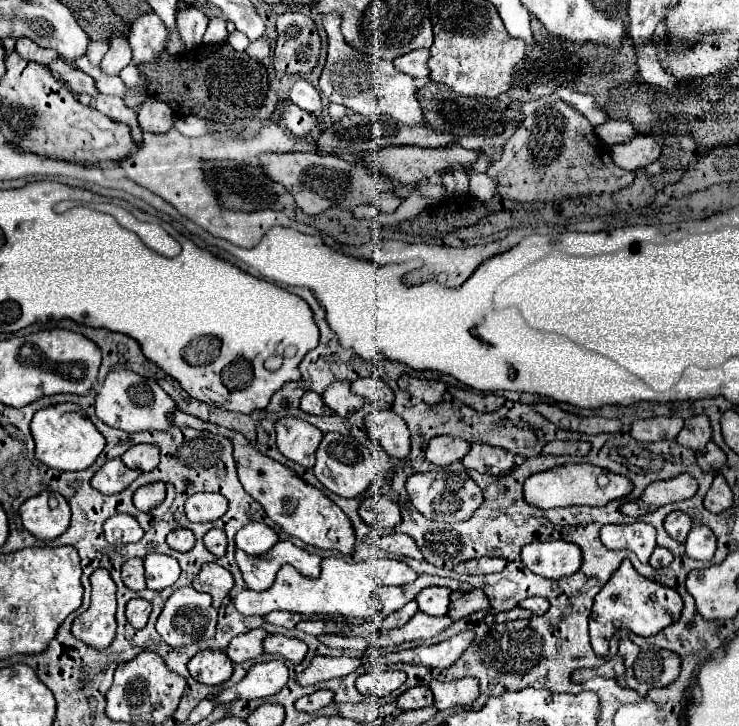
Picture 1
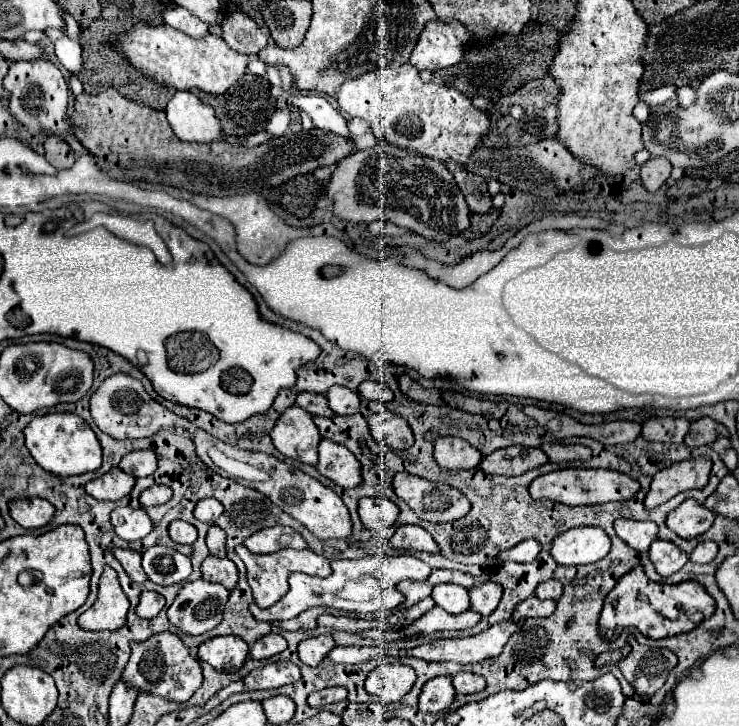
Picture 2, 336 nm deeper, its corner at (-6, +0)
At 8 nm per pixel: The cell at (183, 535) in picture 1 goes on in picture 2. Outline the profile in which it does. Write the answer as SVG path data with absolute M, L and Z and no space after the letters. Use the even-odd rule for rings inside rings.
M173 521L169 525L169 537L175 543L183 543L183 545L193 545L197 541L197 529L187 523L187 521Z

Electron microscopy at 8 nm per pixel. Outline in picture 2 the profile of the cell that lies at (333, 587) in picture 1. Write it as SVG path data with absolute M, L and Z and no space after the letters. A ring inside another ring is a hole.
M369 555L355 561L331 561L333 573L325 579L311 577L305 573L291 573L289 577L289 591L271 607L261 609L255 603L249 605L253 617L257 621L283 621L291 619L311 607L335 607L343 611L355 611L355 613L375 613L375 611L387 611L395 609L399 603L403 603L403 595L395 589L399 581L411 579L411 581L423 581L429 577L431 567L423 563L421 559L415 559L413 555Z

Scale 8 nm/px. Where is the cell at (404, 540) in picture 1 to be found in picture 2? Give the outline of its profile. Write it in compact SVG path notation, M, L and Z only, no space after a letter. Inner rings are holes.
M401 525L395 535L391 537L391 545L395 549L403 549L403 551L427 551L427 553L439 553L437 543L433 541L433 537L417 525Z

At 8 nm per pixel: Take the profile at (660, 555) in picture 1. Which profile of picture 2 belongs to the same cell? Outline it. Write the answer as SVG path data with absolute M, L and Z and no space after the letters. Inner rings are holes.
M657 539L649 549L649 559L653 561L661 577L669 577L671 573L679 571L685 565L687 555L679 547L675 547L671 541Z

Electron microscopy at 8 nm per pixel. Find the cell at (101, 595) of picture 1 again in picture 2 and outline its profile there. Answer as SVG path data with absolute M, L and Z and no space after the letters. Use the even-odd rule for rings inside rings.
M105 567L99 579L99 595L91 609L79 615L79 627L91 631L117 631L125 623L129 609L129 599L123 593L117 573L111 567Z

